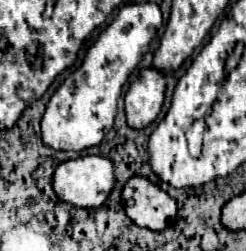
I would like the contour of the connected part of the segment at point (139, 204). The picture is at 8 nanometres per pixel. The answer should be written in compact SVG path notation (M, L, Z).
M144 177L128 179L122 191L122 205L138 227L152 231L166 229L176 217L176 201Z

